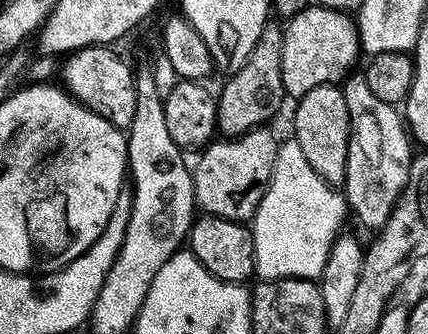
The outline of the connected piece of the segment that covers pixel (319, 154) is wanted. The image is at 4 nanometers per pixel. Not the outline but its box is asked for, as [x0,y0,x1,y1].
[294,84,349,183]

